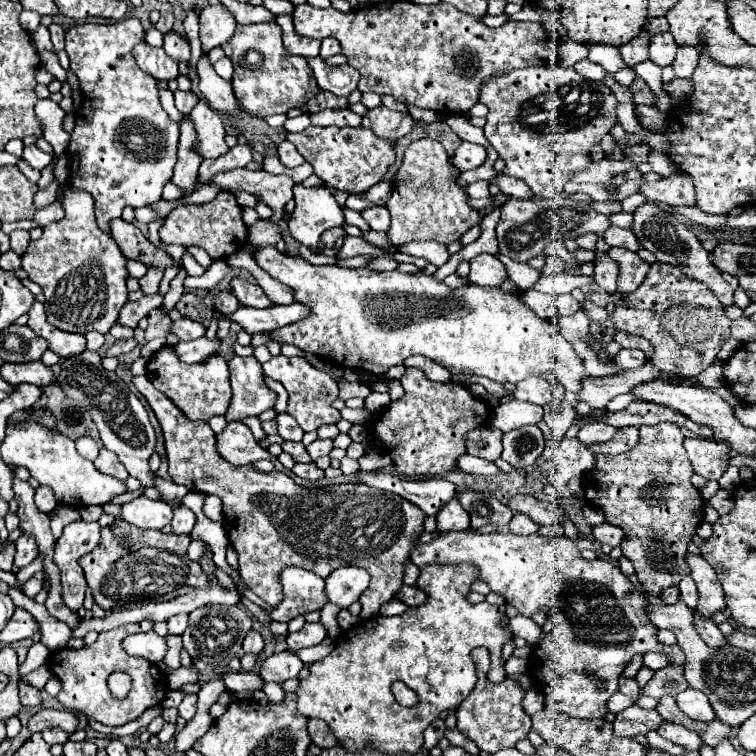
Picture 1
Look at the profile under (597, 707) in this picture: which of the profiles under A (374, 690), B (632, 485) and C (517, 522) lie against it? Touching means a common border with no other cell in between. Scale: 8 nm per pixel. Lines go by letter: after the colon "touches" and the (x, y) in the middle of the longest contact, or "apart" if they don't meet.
A: touches (455, 562)
B: touches (642, 590)
C: touches (522, 534)

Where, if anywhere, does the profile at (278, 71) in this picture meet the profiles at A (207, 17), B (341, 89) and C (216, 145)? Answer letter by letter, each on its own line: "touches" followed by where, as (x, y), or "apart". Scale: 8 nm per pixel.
A: touches (230, 37)
B: touches (313, 74)
C: apart

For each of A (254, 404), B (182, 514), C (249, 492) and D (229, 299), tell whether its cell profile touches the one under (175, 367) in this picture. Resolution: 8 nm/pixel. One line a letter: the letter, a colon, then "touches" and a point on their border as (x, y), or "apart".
A: touches (230, 388)
B: apart
C: touches (173, 402)
D: apart

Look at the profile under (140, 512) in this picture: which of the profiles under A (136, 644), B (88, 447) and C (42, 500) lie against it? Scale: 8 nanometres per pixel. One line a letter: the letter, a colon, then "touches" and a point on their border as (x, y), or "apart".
A: apart
B: apart
C: apart

